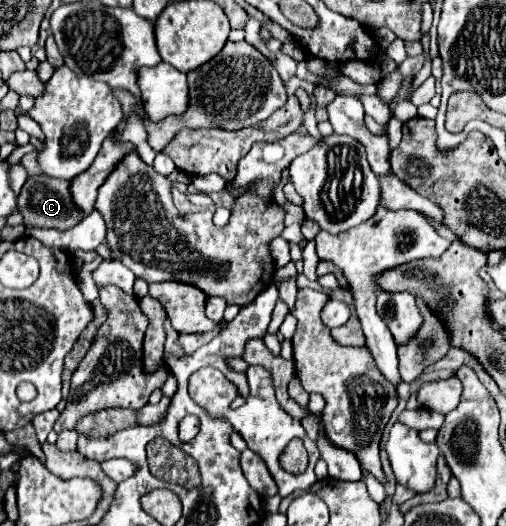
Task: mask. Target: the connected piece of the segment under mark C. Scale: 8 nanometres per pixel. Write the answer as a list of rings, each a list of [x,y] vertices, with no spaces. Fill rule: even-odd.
[[[42,174],[28,178],[18,198],[18,210],[24,216],[24,224],[38,228],[56,228],[56,230],[68,230],[76,226],[82,220],[82,212],[74,206],[68,188],[70,188],[68,180],[54,180],[52,176],[42,176]]]

